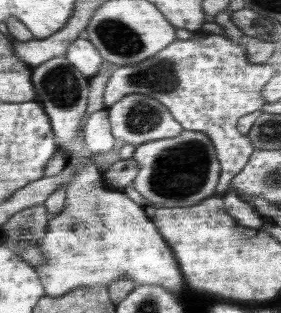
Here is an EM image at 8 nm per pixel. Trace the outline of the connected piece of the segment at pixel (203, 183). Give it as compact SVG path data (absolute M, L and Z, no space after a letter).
M183 130L176 137L140 144L132 157L140 169L130 185L141 194L143 204L157 209L184 208L215 194L221 166L212 139L202 131Z

